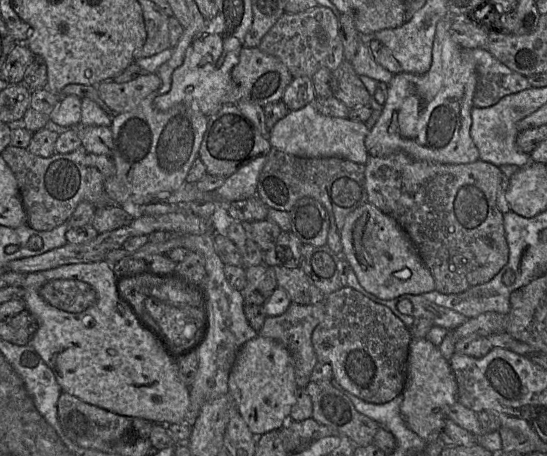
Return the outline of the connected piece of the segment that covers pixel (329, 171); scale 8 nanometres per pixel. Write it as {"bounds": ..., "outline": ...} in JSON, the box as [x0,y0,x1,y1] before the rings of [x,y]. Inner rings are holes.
{"bounds":[257,148,368,255],"outline":[[[272,148],[258,178],[257,196],[268,208],[286,212],[303,197],[319,201],[325,207],[330,221],[326,245],[337,255],[342,255],[341,231],[345,218],[368,202],[365,165],[340,157],[298,157]]]}

